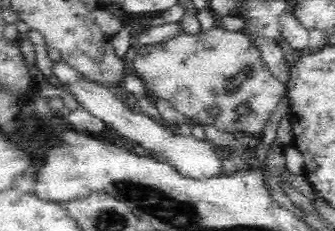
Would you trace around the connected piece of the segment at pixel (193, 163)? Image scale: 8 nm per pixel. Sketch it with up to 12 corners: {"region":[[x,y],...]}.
{"region":[[65,61],[52,73],[79,105],[184,177],[224,173],[211,141],[129,108]]}

